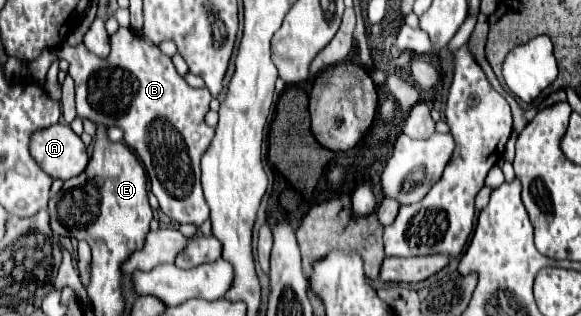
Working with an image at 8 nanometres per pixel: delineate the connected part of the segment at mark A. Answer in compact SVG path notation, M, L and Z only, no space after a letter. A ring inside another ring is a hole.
M53 124L33 132L29 152L43 172L59 180L81 174L89 162L83 140L67 124Z

